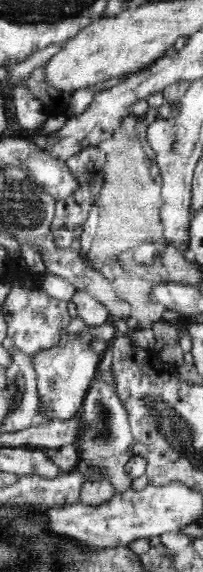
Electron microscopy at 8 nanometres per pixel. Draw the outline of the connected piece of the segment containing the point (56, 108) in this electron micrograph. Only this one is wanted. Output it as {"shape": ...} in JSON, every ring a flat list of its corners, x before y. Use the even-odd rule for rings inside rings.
{"shape":[[38,66,28,78,28,87,42,102,47,117,66,116,71,111,73,92,66,92,48,83,46,67]]}

